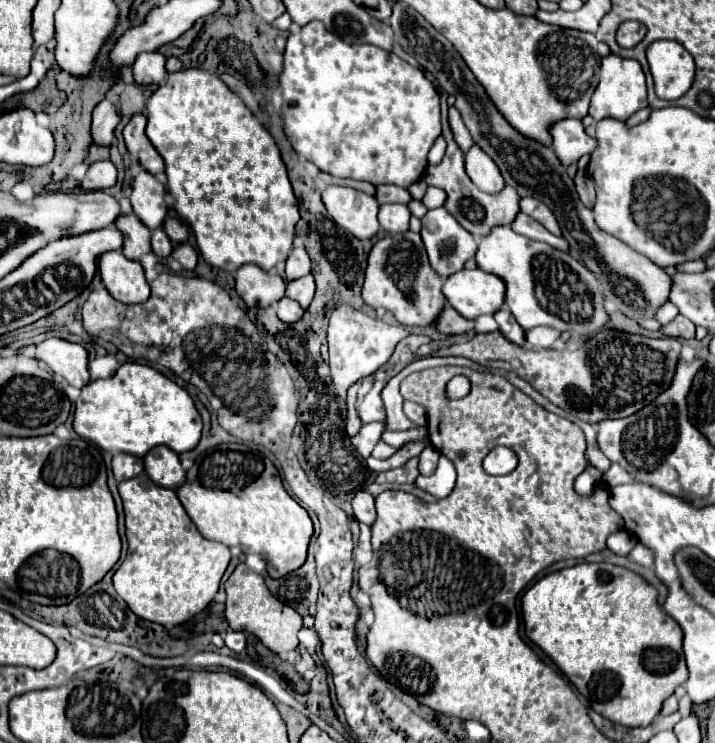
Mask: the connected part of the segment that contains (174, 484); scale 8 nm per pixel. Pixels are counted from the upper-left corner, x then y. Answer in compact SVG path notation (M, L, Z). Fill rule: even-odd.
M158 445L144 455L144 467L148 477L166 489L178 489L186 481L186 471L180 465L178 453L166 445Z

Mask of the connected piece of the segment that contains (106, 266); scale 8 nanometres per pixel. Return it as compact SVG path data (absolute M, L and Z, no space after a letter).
M108 251L98 259L102 283L120 303L142 303L150 297L150 285L140 261L128 259L122 251Z

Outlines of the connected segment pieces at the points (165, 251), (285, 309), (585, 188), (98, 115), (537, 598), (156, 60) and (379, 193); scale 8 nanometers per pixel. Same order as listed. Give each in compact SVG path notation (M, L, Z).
M154 229L152 231L152 253L156 253L158 257L168 257L172 251L172 243L166 237L166 233L162 233L162 229Z
M284 297L280 299L278 303L278 317L286 323L296 323L300 317L304 315L304 309L298 305L298 301L290 299L290 297Z
M578 171L574 183L576 183L576 191L578 191L578 195L580 195L580 201L582 201L586 207L592 209L592 207L594 207L594 187L592 187L592 181L586 177L584 171Z
M110 99L100 101L94 109L94 119L92 119L92 143L100 147L110 147L118 121L120 121L118 105Z
M578 563L574 567L562 569L558 573L550 573L546 577L542 577L540 581L536 581L522 597L522 617L524 617L524 633L526 637L538 645L552 661L554 665L570 679L570 683L588 699L588 705L600 713L602 717L624 725L624 727L646 727L650 725L650 721L660 713L664 699L668 699L674 689L678 685L682 685L688 677L686 671L686 663L684 663L684 653L682 653L682 629L678 629L676 621L666 617L666 613L662 613L662 607L656 603L656 589L650 587L642 577L638 577L636 573L610 565L610 563Z
M138 53L132 71L134 71L134 81L138 85L160 85L166 73L166 57L162 53Z
M378 185L376 187L376 199L380 205L384 203L404 203L408 205L412 201L412 195L408 189L396 187L396 185Z

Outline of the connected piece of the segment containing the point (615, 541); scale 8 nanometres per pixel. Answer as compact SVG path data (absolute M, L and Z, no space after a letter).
M618 531L618 533L614 533L614 535L608 537L606 547L608 547L612 553L624 557L624 555L628 555L628 553L634 549L636 543L638 543L636 537L632 537L632 535L626 533L626 531Z

